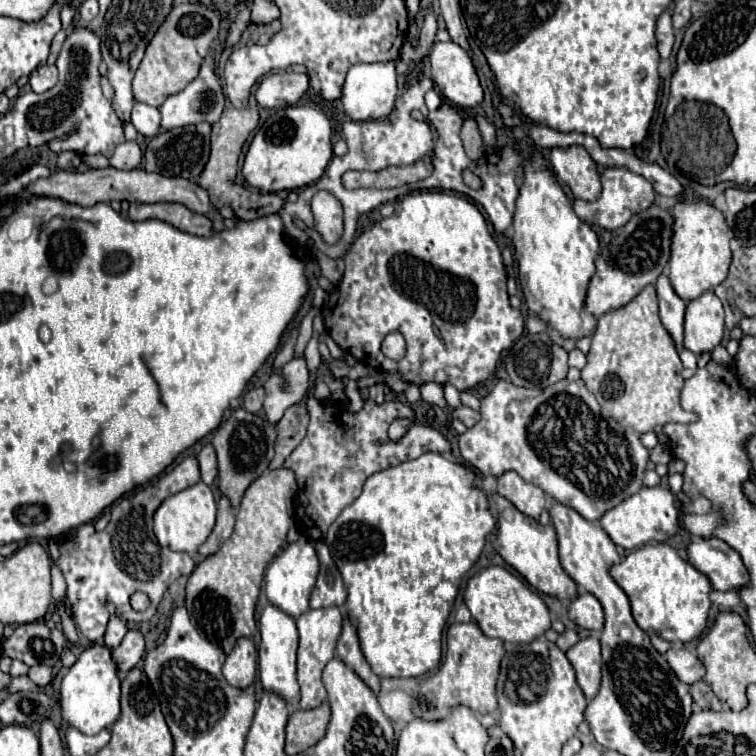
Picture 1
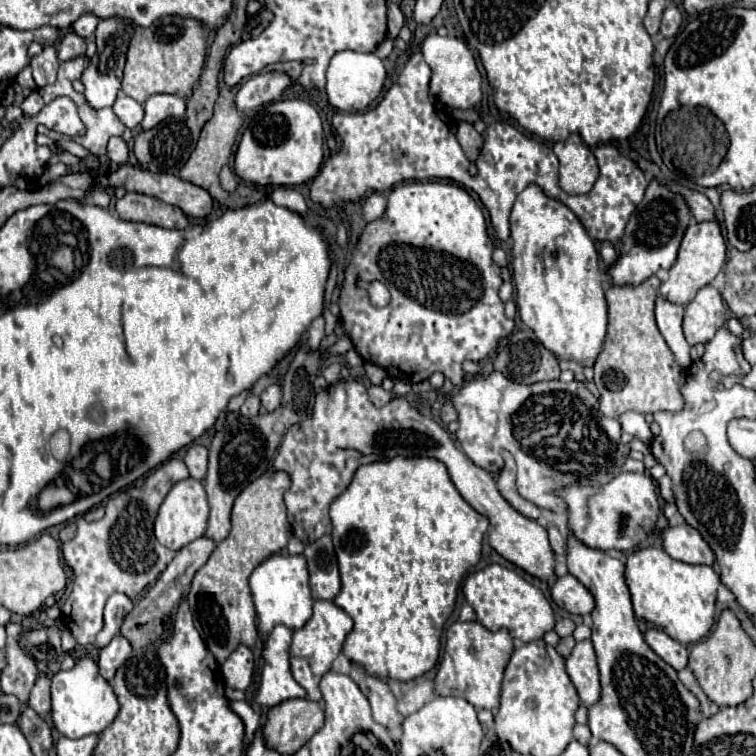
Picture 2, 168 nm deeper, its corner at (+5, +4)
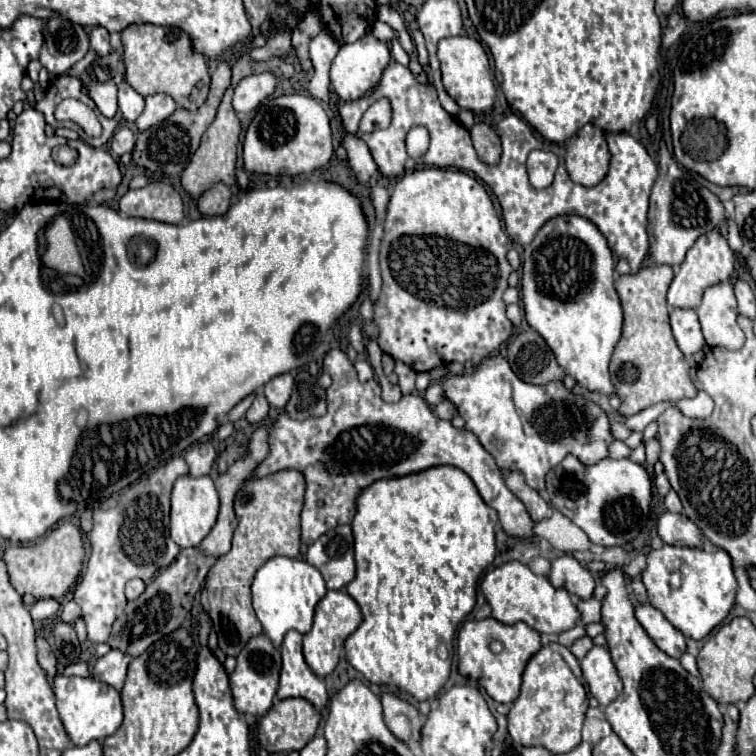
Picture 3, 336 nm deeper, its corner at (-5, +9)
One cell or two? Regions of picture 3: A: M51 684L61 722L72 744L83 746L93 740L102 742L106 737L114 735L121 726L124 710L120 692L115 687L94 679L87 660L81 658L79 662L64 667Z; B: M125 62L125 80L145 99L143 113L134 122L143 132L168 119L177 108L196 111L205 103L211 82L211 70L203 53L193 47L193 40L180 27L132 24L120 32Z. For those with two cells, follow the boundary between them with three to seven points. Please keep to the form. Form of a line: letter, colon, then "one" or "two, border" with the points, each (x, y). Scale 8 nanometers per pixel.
A: two, border (61, 673), (76, 675), (91, 676)
B: two, border (143, 97), (156, 92), (164, 92), (174, 100), (178, 107)

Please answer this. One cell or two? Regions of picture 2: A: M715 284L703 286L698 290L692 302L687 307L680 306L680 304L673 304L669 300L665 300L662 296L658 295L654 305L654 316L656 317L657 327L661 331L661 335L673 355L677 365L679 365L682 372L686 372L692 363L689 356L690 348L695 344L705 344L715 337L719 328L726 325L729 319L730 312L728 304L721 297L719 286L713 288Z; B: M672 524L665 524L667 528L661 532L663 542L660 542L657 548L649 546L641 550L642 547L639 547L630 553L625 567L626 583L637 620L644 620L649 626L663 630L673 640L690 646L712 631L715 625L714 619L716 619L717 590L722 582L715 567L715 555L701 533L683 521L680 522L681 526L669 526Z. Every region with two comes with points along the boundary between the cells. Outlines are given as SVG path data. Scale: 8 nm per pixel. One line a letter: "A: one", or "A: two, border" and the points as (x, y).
A: two, border (685, 307), (681, 328), (686, 341), (691, 346)
B: two, border (660, 545), (675, 559), (680, 559), (687, 563), (714, 566)

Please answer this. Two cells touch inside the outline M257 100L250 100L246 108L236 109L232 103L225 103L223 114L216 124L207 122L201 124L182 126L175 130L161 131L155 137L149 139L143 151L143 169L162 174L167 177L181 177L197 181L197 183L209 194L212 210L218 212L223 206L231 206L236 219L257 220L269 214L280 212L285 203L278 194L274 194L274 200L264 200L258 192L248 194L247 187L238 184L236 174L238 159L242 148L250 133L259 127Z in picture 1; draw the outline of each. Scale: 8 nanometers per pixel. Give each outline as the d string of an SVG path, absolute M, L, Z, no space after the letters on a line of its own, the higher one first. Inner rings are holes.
M250 100L250 104L246 108L236 109L232 103L225 103L223 114L220 120L213 125L211 130L211 149L210 155L203 172L197 177L197 183L209 194L212 210L218 212L223 206L231 206L236 219L240 220L257 220L269 214L277 214L280 212L282 205L285 203L278 194L274 194L274 200L270 202L264 200L258 192L248 194L247 187L238 184L236 174L238 170L238 159L242 153L242 148L250 133L259 127L257 100Z
M207 122L201 124L182 126L175 130L161 131L155 137L149 139L143 151L143 169L162 174L167 177L181 177L197 181L203 168L206 166L211 149L211 130L213 125Z

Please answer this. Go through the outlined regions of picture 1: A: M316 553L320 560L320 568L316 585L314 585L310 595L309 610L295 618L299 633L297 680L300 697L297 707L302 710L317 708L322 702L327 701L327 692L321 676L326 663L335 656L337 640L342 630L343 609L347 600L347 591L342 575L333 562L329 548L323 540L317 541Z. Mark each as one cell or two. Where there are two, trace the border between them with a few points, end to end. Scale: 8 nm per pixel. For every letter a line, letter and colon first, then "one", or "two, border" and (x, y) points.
A: two, border (309, 609), (330, 605), (336, 605), (342, 609)

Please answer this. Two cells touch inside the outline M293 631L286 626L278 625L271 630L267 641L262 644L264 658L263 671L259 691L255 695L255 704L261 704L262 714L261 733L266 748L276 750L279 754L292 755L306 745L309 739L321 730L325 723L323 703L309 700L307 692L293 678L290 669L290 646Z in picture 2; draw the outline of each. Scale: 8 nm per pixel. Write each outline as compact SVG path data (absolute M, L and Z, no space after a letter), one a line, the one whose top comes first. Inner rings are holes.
M275 626L261 646L263 652L260 651L260 655L264 658L264 666L255 704L261 704L263 710L286 700L307 697L306 690L295 681L290 669L292 635L293 631L286 626Z
M309 697L286 700L264 710L262 716L261 733L266 748L276 750L282 755L298 752L325 723L323 703L309 700Z

